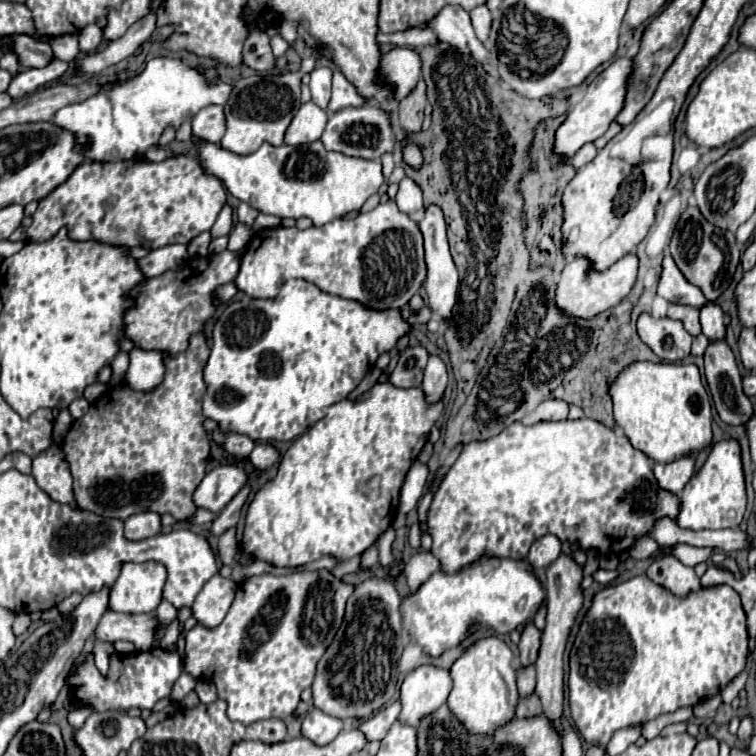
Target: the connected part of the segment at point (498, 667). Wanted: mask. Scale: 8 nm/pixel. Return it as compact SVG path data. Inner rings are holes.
M487 635L475 639L451 665L451 677L453 689L449 693L449 707L471 733L491 733L497 725L503 725L515 715L517 685L513 653L501 637Z

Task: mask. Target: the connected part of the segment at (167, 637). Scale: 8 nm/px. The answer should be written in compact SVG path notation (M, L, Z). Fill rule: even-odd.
M174 620L170 623L169 627L167 628L167 631L165 632L165 635L163 636L163 639L161 640L161 647L166 648L167 646L177 643L179 636L179 622L178 620Z

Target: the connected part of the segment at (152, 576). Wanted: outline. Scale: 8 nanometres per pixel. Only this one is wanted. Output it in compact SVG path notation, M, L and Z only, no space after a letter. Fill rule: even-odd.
M159 561L123 563L109 593L109 609L119 613L151 613L163 593L165 565Z

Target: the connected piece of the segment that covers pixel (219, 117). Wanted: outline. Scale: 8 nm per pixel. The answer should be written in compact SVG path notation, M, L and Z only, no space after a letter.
M221 105L201 109L191 120L192 137L201 143L219 143L225 133L225 115Z

